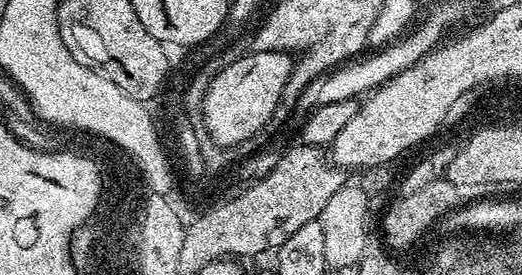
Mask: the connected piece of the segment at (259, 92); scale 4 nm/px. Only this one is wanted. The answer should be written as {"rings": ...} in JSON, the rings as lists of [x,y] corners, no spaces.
{"rings":[[[248,52],[247,56],[238,56],[231,64],[224,65],[206,84],[206,135],[222,150],[233,149],[252,138],[275,119],[275,112],[282,103],[286,83],[294,68],[295,61],[289,52]]]}

